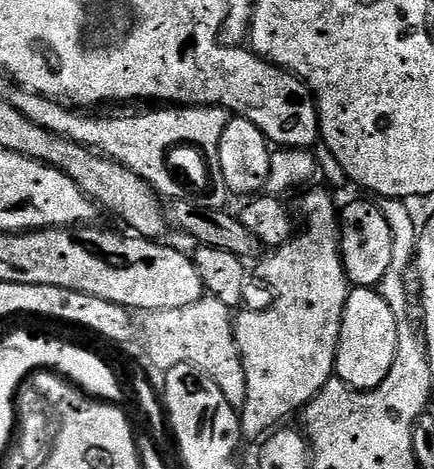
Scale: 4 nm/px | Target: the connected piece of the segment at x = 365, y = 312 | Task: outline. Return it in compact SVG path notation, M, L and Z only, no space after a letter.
M351 286L342 309L338 348L334 358L334 375L356 391L370 391L390 372L396 357L398 320L390 306L373 287Z

